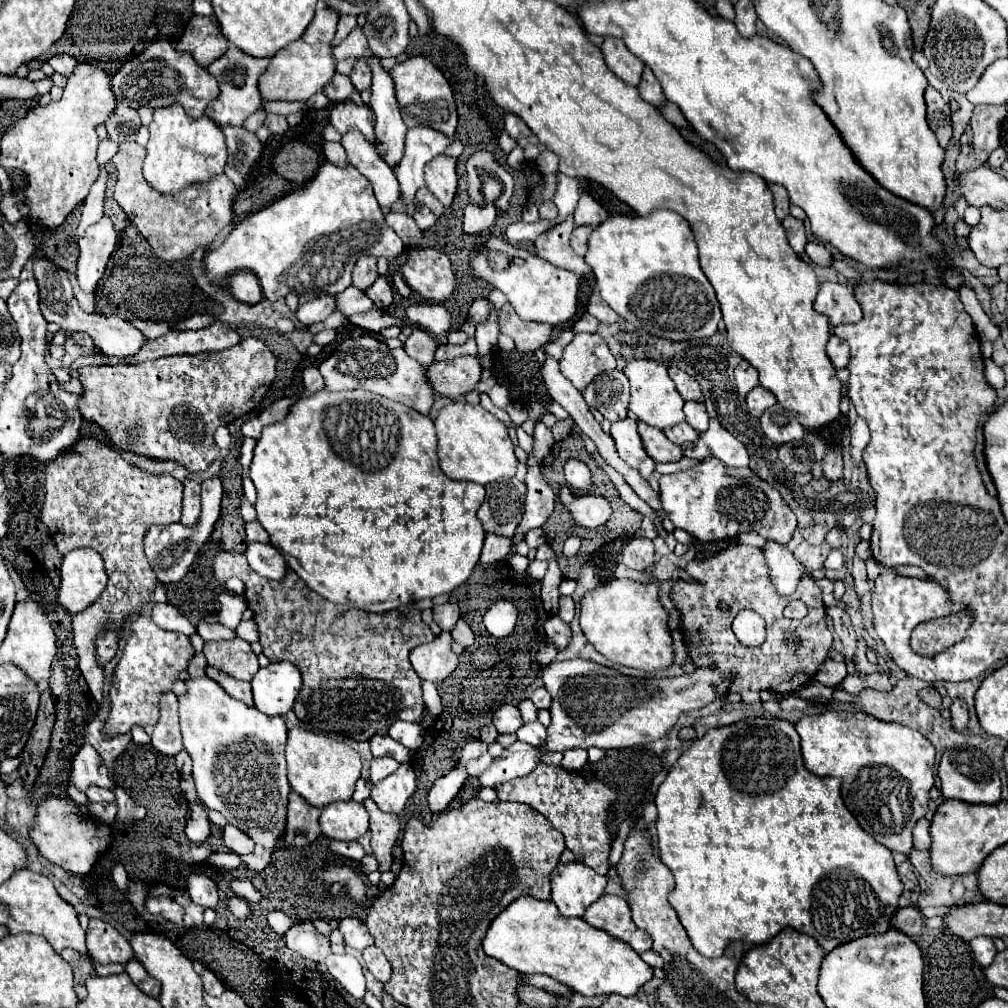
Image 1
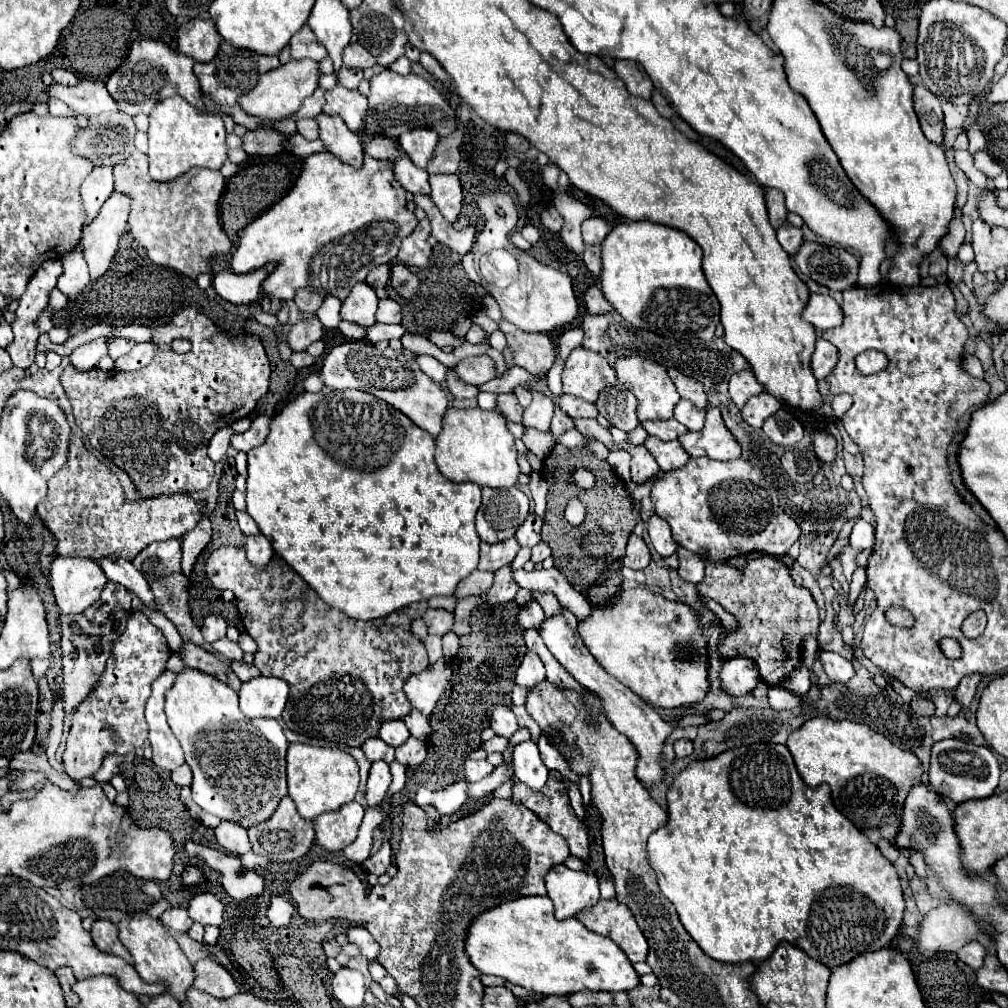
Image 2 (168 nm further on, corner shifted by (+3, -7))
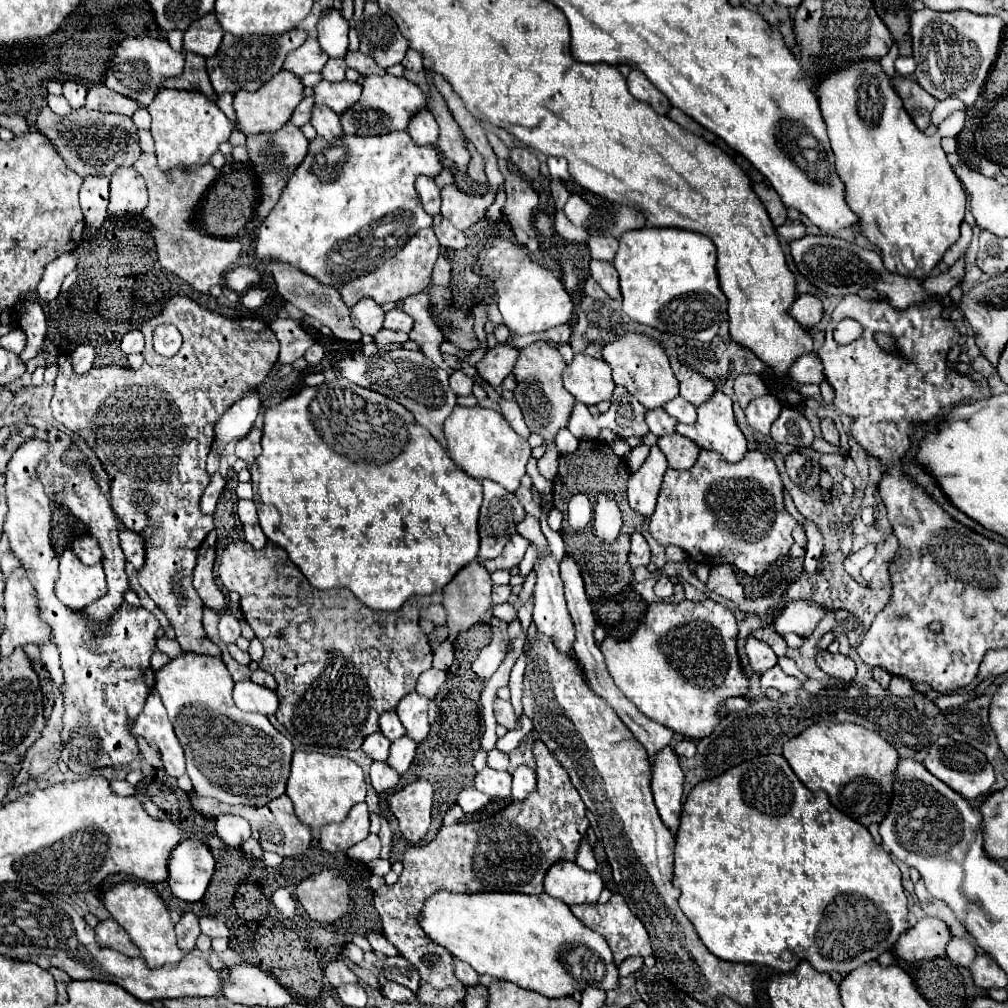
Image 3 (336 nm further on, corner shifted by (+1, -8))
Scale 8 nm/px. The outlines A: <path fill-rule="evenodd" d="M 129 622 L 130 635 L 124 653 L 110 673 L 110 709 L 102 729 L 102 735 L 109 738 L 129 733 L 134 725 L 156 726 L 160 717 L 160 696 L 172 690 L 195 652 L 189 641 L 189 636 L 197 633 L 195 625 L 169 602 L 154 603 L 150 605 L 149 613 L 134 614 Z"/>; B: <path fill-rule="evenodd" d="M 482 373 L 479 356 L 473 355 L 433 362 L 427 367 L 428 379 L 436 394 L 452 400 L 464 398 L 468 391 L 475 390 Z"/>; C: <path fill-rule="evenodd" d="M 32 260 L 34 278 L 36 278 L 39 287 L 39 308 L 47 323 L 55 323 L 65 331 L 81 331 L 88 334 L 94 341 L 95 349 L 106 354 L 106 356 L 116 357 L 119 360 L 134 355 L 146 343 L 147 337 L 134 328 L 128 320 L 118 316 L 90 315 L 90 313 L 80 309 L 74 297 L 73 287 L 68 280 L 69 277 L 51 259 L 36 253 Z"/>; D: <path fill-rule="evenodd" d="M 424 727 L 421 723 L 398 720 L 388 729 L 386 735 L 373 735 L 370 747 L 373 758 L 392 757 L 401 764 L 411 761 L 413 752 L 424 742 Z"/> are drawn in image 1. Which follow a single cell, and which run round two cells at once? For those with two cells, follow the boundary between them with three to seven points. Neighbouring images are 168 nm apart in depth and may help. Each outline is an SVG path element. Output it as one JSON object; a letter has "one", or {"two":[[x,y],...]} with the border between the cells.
{"A":{"two":[[149,612],[151,618],[160,627],[182,632],[188,636]]},"B":"one","C":"one","D":{"two":[[387,735],[400,742],[412,752]]}}

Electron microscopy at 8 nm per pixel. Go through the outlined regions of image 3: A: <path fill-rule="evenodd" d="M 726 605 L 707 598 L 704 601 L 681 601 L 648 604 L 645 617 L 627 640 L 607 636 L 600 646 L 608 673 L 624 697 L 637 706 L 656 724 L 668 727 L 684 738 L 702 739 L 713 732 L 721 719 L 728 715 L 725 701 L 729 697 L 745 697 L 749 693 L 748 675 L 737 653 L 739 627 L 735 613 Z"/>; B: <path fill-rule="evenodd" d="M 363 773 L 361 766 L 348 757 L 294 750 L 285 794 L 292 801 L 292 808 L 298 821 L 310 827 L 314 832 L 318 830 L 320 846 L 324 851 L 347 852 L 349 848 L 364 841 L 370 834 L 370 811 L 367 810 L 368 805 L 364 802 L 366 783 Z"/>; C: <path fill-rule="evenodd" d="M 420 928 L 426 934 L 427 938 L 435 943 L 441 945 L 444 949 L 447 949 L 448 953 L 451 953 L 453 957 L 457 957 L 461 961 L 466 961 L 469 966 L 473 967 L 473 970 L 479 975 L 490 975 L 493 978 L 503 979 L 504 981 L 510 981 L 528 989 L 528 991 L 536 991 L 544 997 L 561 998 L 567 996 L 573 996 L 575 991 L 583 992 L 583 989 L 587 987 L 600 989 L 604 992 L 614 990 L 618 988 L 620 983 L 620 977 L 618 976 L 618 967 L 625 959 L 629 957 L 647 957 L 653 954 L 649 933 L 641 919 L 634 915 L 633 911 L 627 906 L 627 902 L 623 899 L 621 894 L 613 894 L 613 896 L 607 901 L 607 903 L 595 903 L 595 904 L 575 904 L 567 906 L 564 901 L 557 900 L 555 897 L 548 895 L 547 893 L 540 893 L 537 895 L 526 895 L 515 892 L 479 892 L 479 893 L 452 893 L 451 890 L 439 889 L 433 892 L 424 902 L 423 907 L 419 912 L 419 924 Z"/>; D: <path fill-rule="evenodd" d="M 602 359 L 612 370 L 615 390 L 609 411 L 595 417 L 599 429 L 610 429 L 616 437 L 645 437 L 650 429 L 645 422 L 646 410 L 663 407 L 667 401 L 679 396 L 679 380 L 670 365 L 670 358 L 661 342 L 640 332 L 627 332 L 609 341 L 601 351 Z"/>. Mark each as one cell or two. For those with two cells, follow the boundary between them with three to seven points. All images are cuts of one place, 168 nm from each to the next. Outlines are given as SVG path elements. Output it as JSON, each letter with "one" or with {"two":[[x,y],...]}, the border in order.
{"A":"one","B":{"two":[[363,802],[355,804],[339,822],[329,822],[317,829]]},"C":{"two":[[570,906],[572,914],[596,931],[608,944],[612,962],[617,967]]},"D":{"two":[[616,386],[621,385],[646,409]]}}

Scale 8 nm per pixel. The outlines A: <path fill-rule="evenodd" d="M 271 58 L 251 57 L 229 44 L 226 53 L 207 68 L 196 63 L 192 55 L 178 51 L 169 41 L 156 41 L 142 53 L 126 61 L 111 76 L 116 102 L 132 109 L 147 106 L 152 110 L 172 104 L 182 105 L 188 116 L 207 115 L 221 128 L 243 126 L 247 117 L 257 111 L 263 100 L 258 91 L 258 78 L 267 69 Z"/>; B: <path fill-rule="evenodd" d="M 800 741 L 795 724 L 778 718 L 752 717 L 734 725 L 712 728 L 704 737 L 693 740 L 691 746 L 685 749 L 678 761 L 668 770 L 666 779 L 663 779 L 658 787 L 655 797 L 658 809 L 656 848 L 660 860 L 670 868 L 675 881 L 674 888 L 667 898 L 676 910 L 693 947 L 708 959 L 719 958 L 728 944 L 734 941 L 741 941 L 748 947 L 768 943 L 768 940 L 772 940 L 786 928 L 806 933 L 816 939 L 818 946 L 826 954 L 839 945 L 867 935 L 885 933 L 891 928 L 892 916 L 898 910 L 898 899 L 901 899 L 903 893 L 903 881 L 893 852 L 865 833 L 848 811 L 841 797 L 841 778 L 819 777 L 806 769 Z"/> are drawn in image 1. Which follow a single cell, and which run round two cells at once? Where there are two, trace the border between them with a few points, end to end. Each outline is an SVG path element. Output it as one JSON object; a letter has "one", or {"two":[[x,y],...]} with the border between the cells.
{"A":{"two":[[207,68],[215,78],[218,91],[215,98],[206,106],[205,114]]},"B":"one"}

